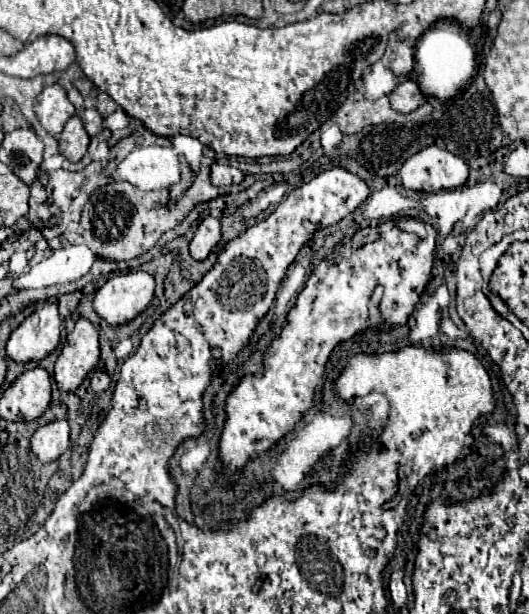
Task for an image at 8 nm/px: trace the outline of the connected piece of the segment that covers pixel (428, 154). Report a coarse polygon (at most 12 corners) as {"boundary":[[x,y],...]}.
{"boundary":[[428,146],[404,162],[408,190],[452,190],[468,166],[452,152]]}

